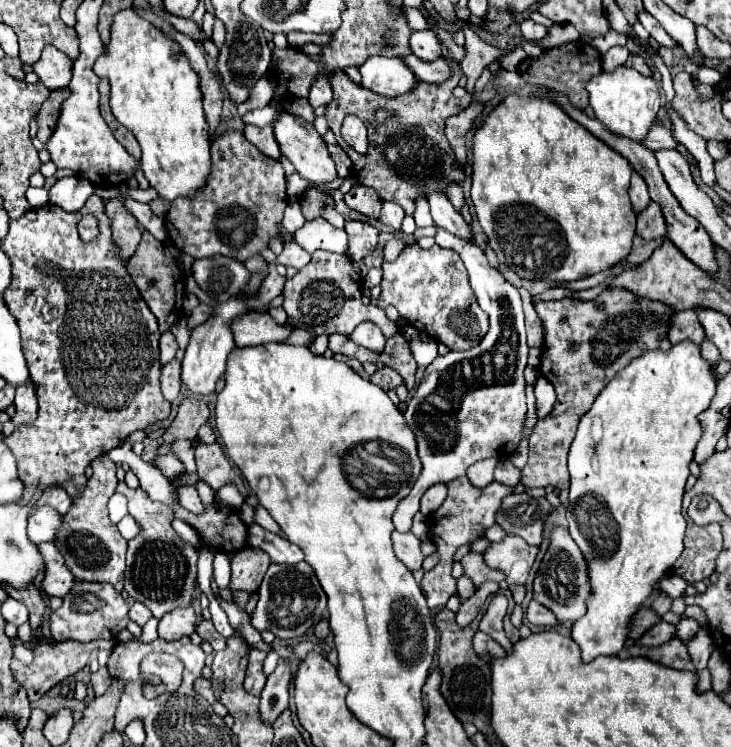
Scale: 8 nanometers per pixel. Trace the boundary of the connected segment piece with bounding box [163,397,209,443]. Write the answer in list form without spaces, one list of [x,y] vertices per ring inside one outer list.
[[[185,397],[181,401],[179,413],[177,413],[173,425],[165,431],[163,439],[167,443],[171,443],[173,439],[179,439],[179,437],[195,439],[199,427],[205,425],[207,419],[209,419],[209,407],[197,397]]]

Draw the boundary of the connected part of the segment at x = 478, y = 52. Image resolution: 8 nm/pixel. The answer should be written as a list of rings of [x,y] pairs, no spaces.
[[[467,23],[463,25],[463,33],[465,33],[465,51],[467,51],[467,53],[465,53],[465,57],[459,61],[459,67],[461,67],[461,71],[463,71],[465,77],[467,77],[465,89],[467,89],[469,93],[473,93],[475,81],[481,77],[483,69],[485,69],[489,63],[493,63],[497,57],[501,57],[503,51],[499,51],[499,49],[493,47],[493,45],[483,43]]]

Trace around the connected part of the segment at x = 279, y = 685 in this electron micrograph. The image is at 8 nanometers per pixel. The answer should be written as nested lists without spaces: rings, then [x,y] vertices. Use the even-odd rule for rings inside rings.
[[[279,661],[277,669],[267,677],[267,685],[261,693],[259,715],[265,725],[273,725],[289,705],[289,679],[291,671],[285,661]]]

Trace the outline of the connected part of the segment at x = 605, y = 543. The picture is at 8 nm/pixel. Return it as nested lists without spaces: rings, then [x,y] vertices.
[[[683,341],[679,345],[673,345],[671,351],[647,351],[641,357],[633,359],[625,369],[621,369],[611,381],[609,385],[599,393],[599,397],[595,399],[593,407],[589,409],[589,413],[583,415],[583,419],[579,421],[579,429],[577,435],[573,439],[571,451],[569,451],[569,473],[571,473],[571,491],[569,491],[569,507],[567,507],[567,521],[569,521],[569,533],[575,539],[575,543],[579,545],[585,561],[587,561],[587,579],[591,585],[591,593],[587,595],[587,613],[577,619],[571,627],[571,637],[573,641],[581,647],[581,657],[583,661],[593,661],[599,655],[617,655],[625,641],[629,639],[629,631],[631,631],[631,621],[633,615],[639,611],[639,607],[647,601],[647,597],[653,593],[653,585],[671,571],[671,565],[679,559],[681,551],[683,551],[683,537],[685,537],[685,519],[681,515],[681,501],[683,501],[683,493],[685,493],[685,483],[689,477],[689,463],[693,459],[693,451],[695,445],[701,437],[701,427],[699,427],[699,413],[705,411],[715,395],[715,377],[711,375],[711,365],[701,357],[699,347],[691,341]]]

